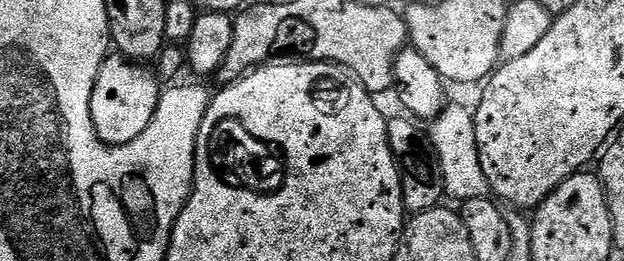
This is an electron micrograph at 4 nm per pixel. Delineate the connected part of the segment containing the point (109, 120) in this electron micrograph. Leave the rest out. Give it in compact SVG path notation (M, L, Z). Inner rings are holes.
M123 55L105 57L98 71L98 79L94 83L90 111L96 134L107 145L130 143L138 139L138 135L142 135L146 127L150 127L160 102L162 81L151 68L148 68L147 64L134 62Z

